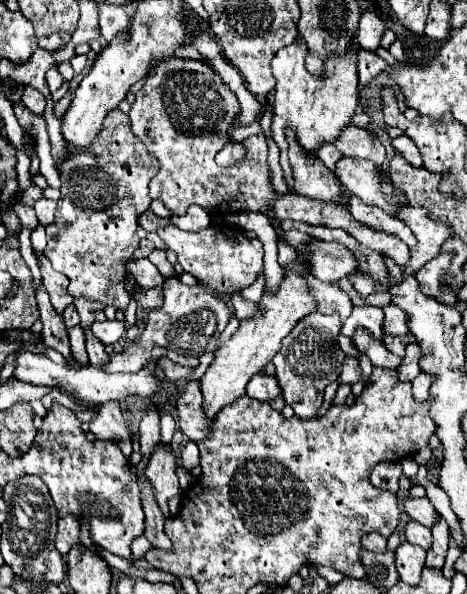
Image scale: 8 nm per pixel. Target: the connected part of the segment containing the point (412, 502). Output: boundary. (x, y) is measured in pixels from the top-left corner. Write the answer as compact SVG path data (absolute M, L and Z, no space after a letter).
M405 498L405 512L409 514L411 520L431 528L435 526L435 520L439 520L439 512L431 504L431 500L425 498Z

